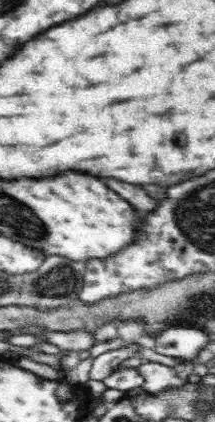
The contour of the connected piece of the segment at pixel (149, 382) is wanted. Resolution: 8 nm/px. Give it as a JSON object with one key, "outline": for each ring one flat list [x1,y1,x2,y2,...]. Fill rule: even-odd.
{"outline":[[146,362,145,364,138,364,136,368,144,380,141,388,144,392,153,395,173,391,173,389,181,389,181,387,190,384,188,380,177,377,173,366,167,366,159,362]]}

